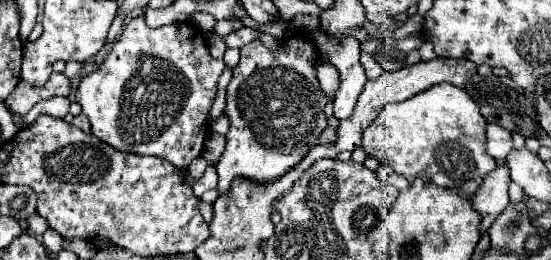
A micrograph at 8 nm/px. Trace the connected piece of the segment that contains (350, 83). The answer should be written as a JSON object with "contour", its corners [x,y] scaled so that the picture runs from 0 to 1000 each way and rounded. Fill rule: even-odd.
{"contour":[[[572,115],[568,162],[575,185],[586,185],[593,231],[612,254],[619,285],[619,338],[608,369],[608,454],[626,462],[637,446],[641,408],[648,392],[648,369],[659,346],[659,323],[666,315],[662,269],[652,238],[655,215],[655,169],[644,146],[626,146],[619,169],[612,169],[604,146],[590,138],[583,115]]]}

